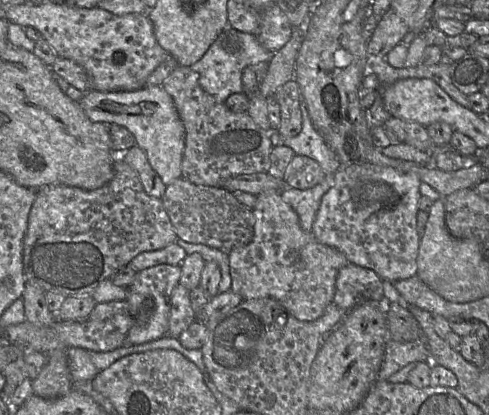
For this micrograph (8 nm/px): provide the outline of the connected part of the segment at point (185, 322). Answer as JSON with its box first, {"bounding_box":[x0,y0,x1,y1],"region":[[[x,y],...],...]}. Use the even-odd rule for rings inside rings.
{"bounding_box":[169,283,195,338],"region":[[[178,283],[170,297],[169,327],[170,336],[179,338],[180,334],[195,321],[191,307],[190,290]]]}

